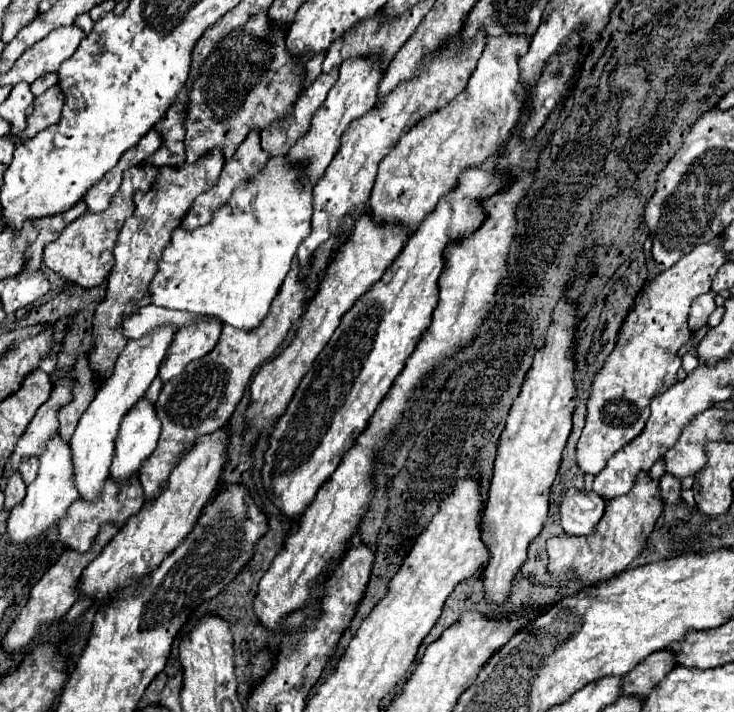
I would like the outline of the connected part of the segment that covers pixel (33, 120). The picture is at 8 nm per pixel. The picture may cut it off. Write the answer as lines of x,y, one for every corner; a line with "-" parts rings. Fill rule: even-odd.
52,86
50,90
46,90
42,96
38,96
34,100
34,114
28,116
26,130
22,130
22,134
18,134
16,138
22,138
22,140
24,138
32,138
40,130
56,124
58,118
60,118
62,106
64,106
62,90
58,86

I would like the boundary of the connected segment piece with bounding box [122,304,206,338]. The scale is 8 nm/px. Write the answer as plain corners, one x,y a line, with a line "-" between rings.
142,306
136,310
136,314
132,314
130,318
124,318
122,322
122,334
126,334
126,338
140,338
146,332
150,332
154,326
160,324
174,324
176,328
182,328
194,320
206,318
204,314
188,314
188,312
180,312
180,310
170,310
170,308
160,308
160,306

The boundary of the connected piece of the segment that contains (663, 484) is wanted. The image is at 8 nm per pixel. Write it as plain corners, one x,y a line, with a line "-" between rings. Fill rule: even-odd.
664,474
660,478
660,496
664,504
678,504
680,502
680,478
672,474

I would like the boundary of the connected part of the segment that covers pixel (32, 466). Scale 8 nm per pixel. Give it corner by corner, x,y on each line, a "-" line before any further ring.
24,458
22,468
18,468
26,484
30,484
36,478
36,470
38,470
38,458

